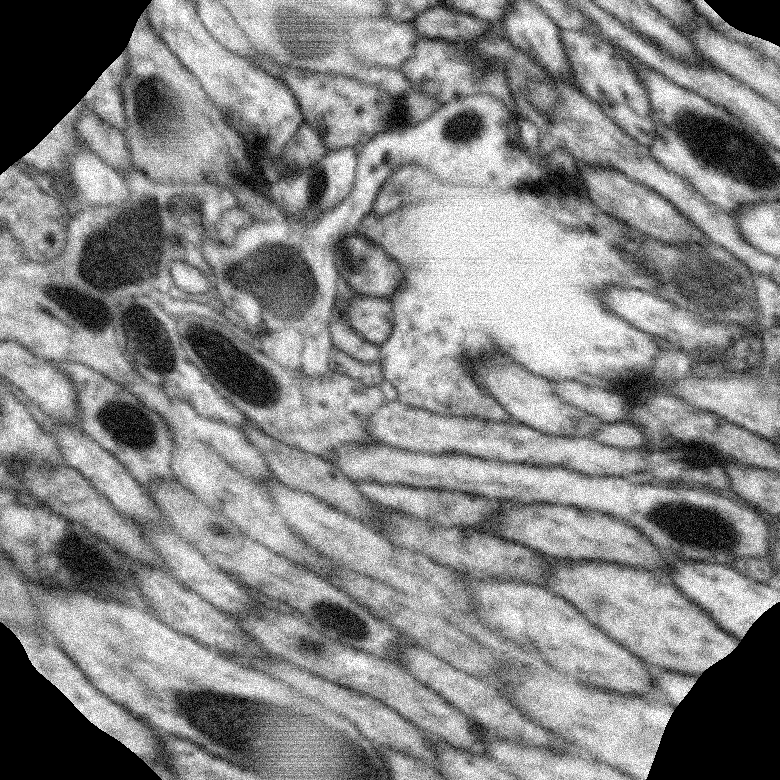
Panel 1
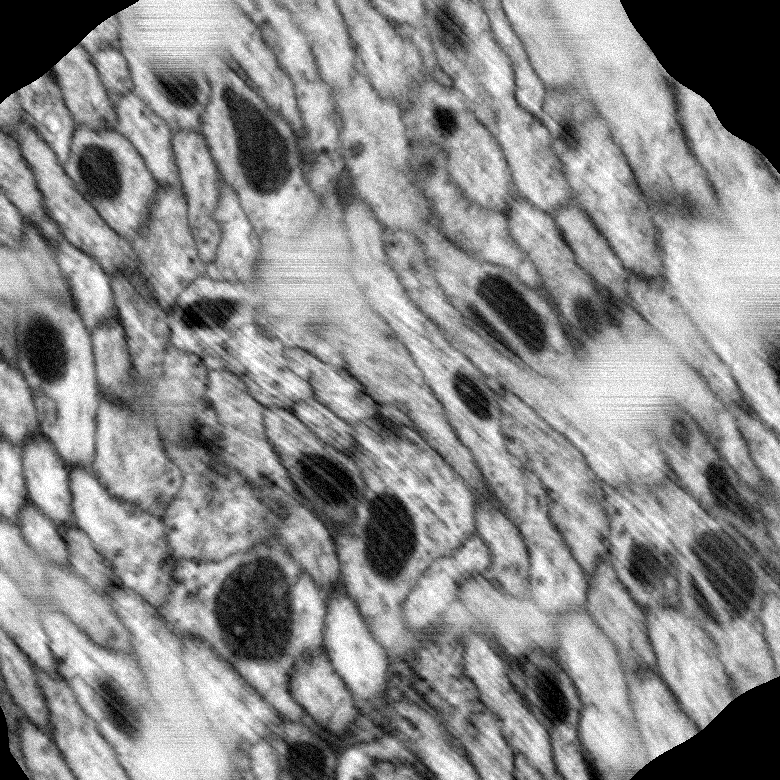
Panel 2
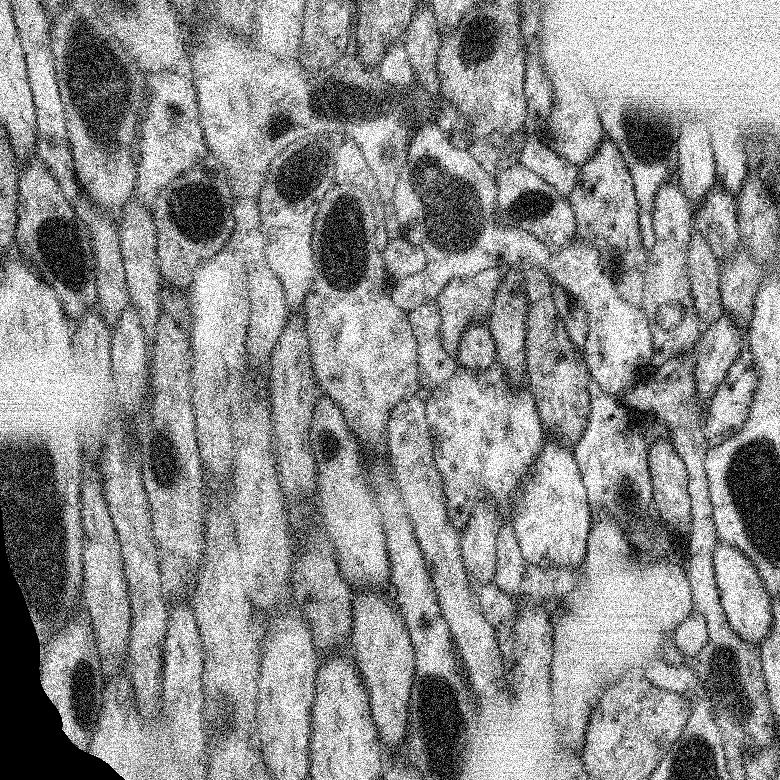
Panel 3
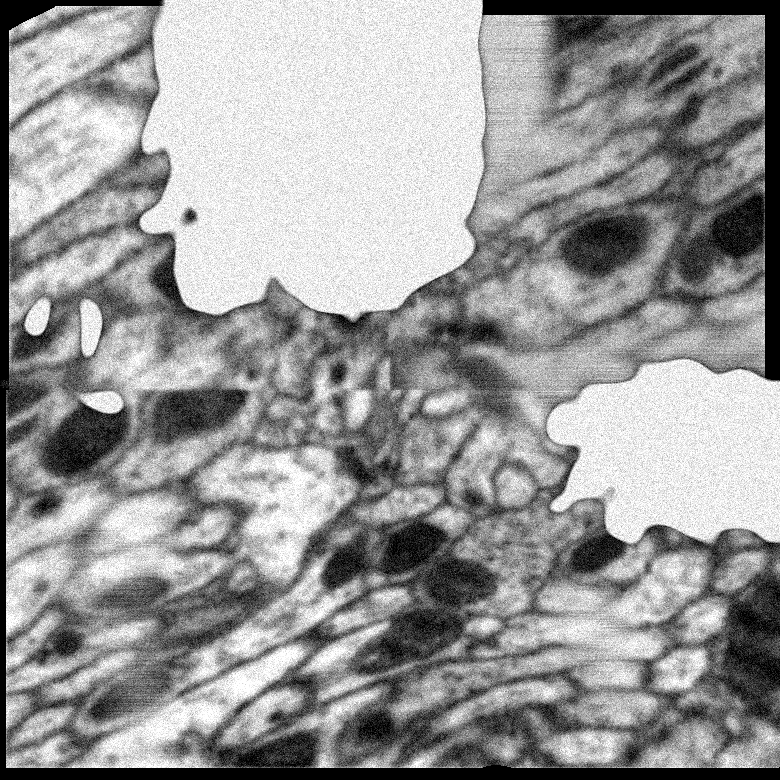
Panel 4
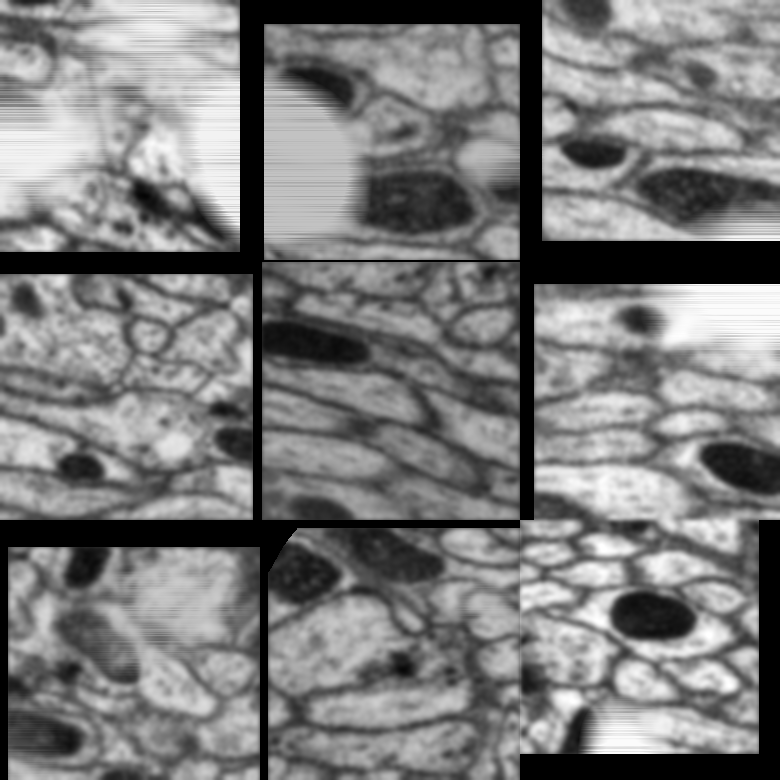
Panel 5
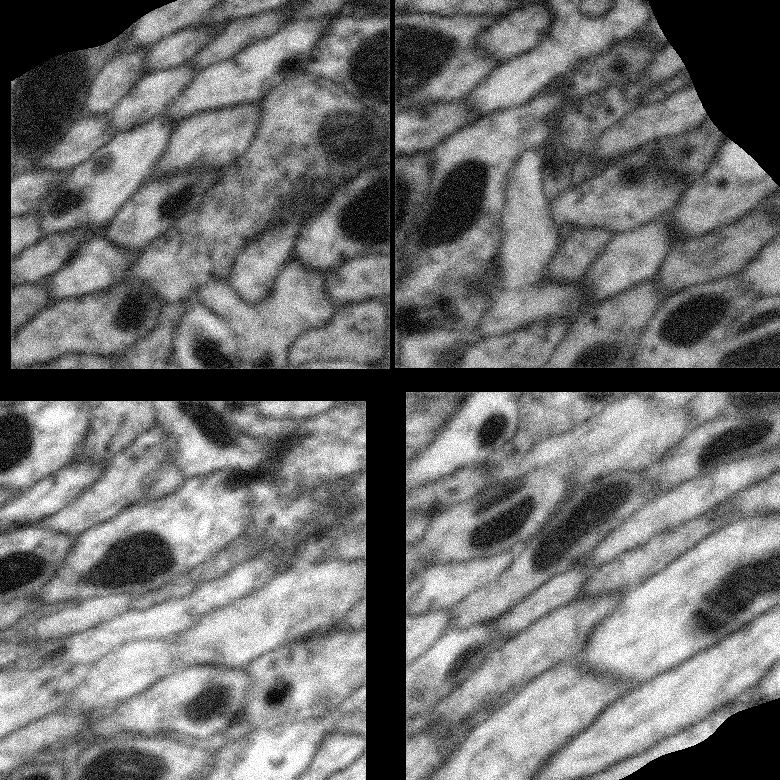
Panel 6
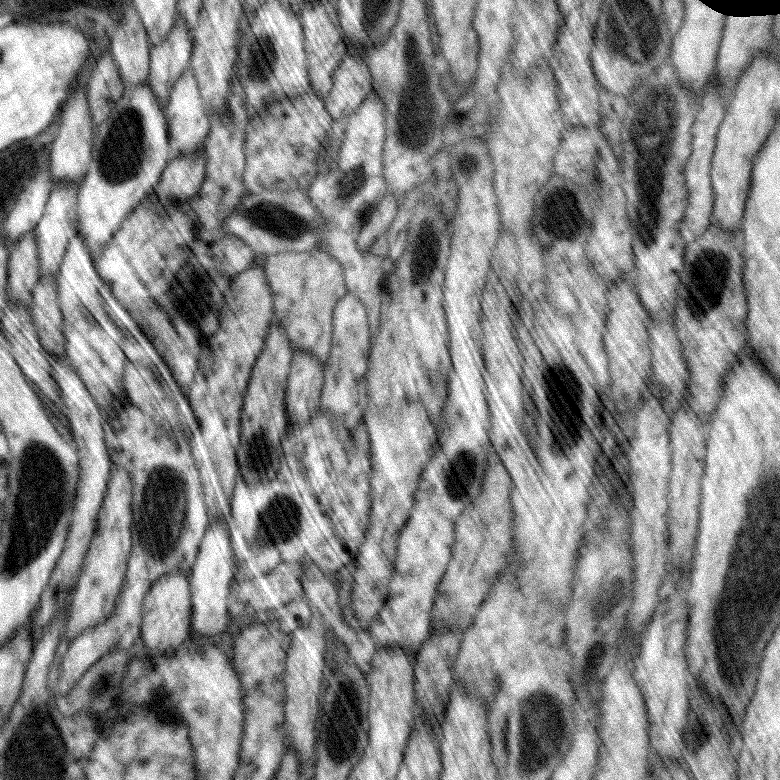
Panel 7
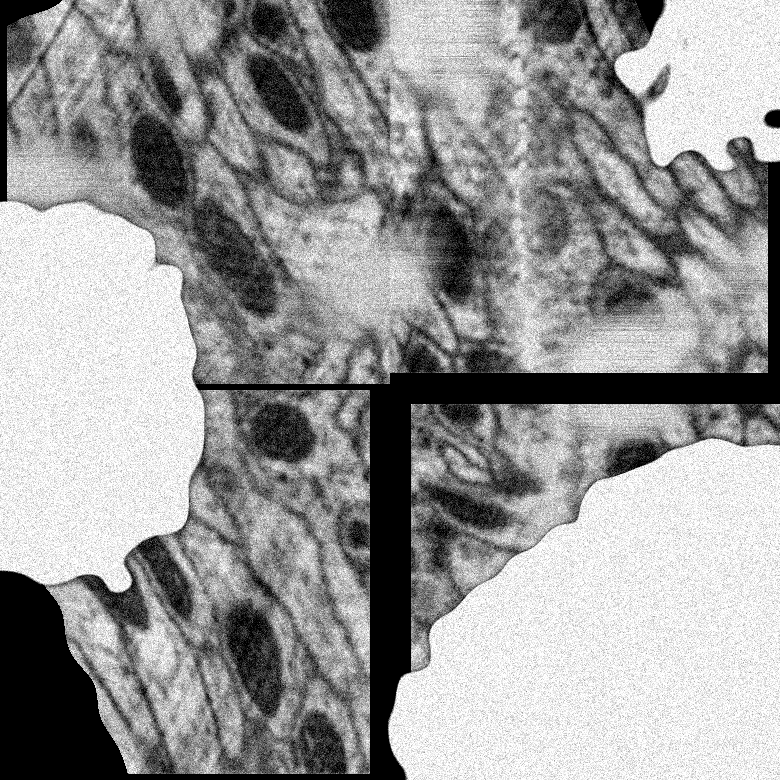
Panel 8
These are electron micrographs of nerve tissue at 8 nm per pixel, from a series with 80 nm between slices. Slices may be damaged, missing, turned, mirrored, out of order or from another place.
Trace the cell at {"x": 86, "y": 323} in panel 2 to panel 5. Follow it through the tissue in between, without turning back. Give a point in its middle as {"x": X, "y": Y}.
{"x": 711, "y": 675}

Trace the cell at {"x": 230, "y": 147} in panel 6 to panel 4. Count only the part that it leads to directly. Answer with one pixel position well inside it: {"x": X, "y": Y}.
{"x": 564, "y": 597}

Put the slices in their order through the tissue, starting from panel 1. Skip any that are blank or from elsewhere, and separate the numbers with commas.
1, 3, 5, 7, 2, 6, 4, 8

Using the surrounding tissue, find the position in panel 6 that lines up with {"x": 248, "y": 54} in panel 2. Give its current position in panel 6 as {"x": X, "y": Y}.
{"x": 48, "y": 625}

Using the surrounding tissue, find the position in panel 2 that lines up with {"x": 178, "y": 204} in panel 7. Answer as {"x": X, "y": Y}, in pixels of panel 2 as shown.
{"x": 120, "y": 355}

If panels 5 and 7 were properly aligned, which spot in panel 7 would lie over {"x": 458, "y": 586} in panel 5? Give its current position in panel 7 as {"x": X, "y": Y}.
{"x": 62, "y": 675}

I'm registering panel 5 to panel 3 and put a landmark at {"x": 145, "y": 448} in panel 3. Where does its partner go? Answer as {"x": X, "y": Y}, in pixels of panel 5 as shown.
{"x": 572, "y": 398}

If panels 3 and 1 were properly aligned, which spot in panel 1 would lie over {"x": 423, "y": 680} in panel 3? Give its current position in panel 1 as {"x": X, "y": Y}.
{"x": 651, "y": 519}

